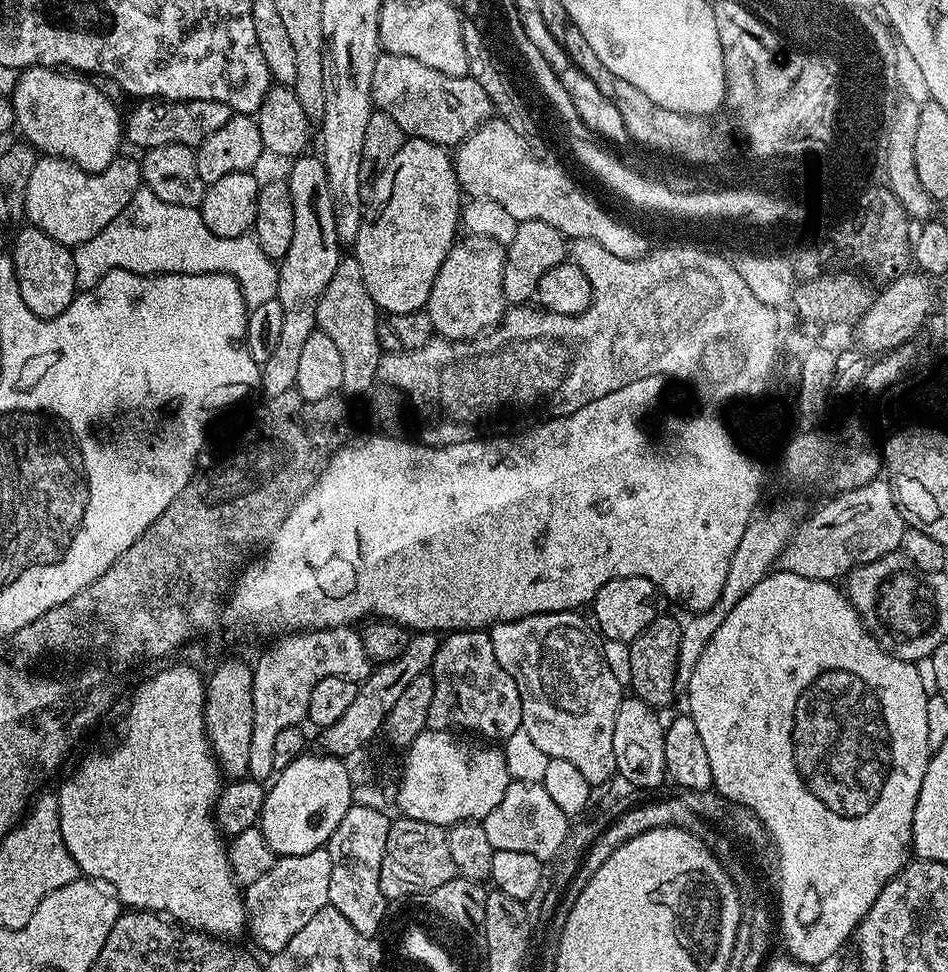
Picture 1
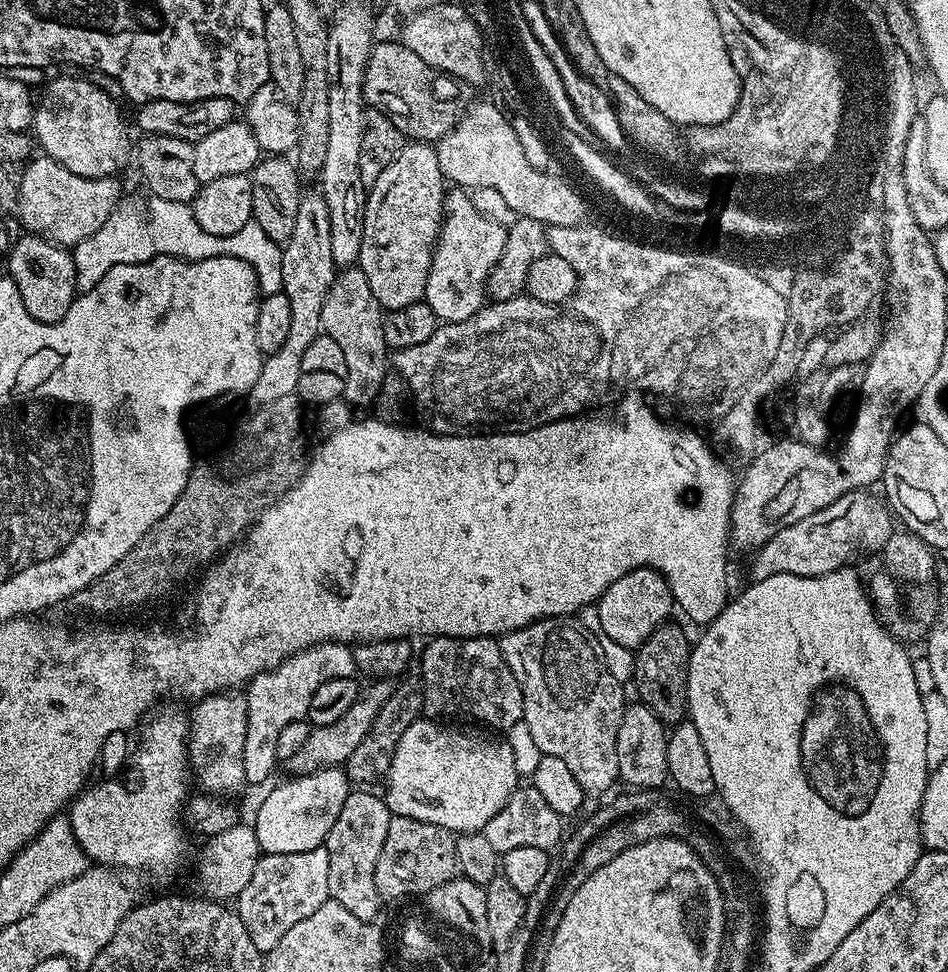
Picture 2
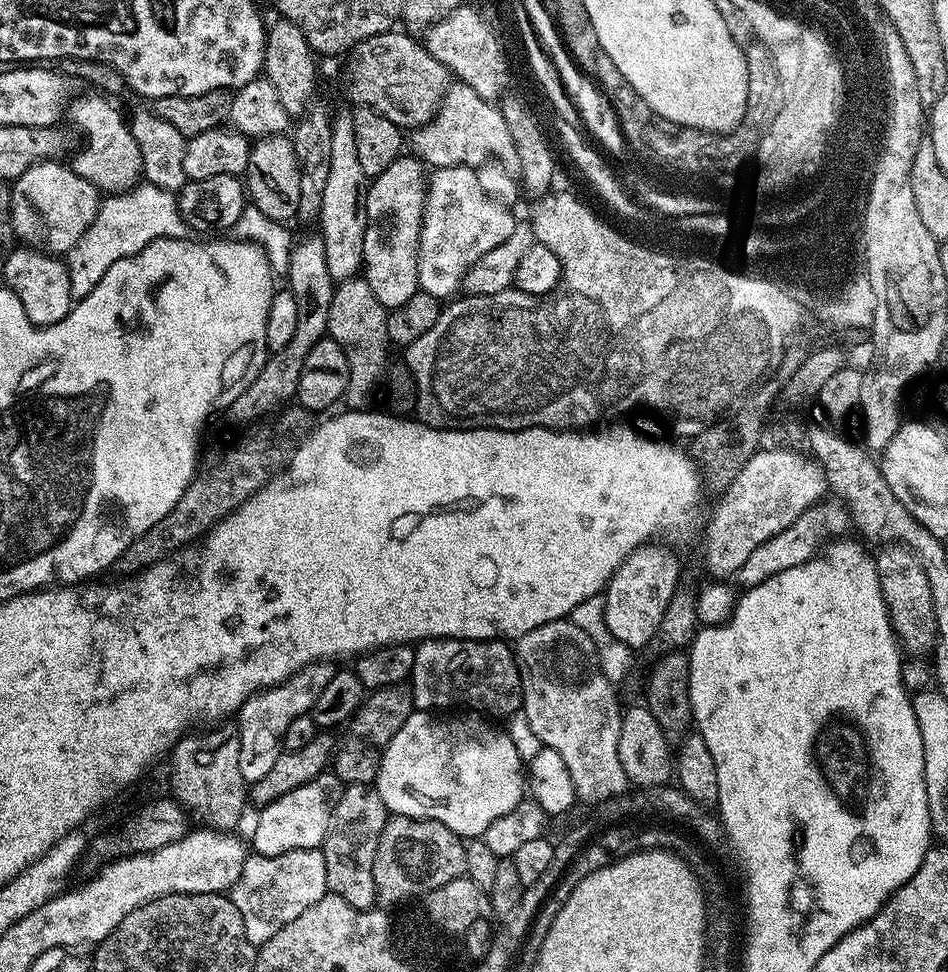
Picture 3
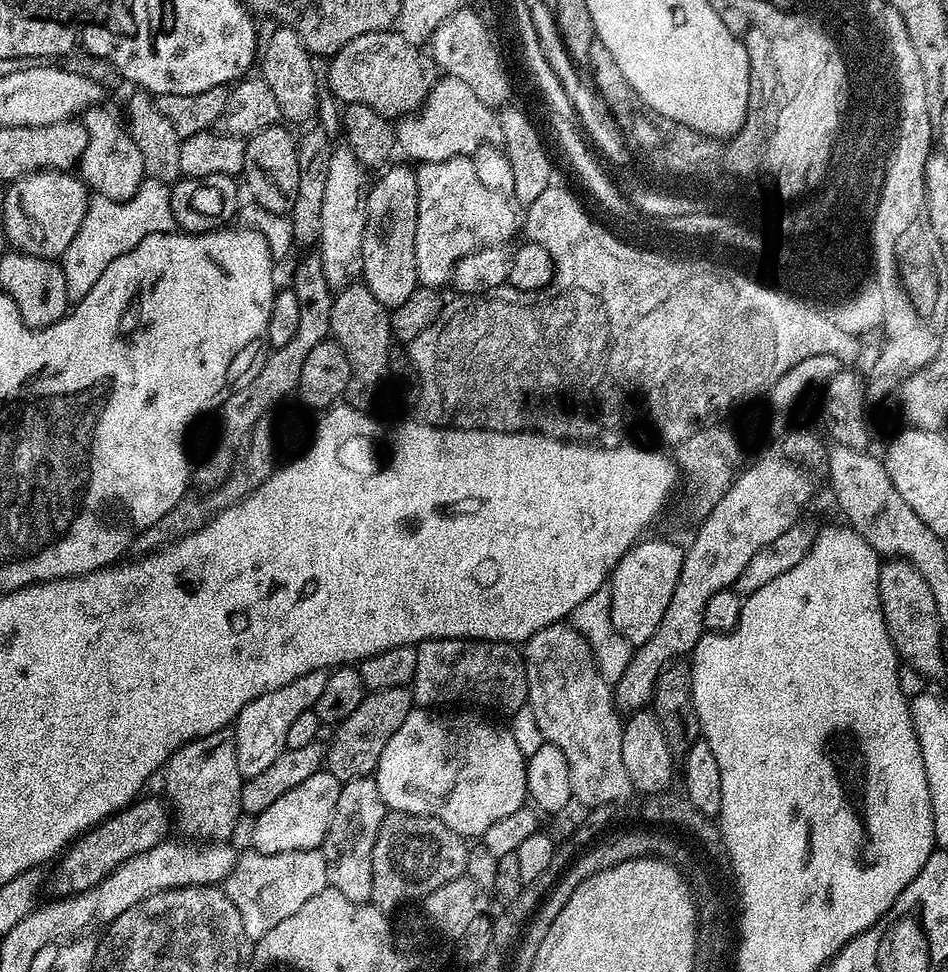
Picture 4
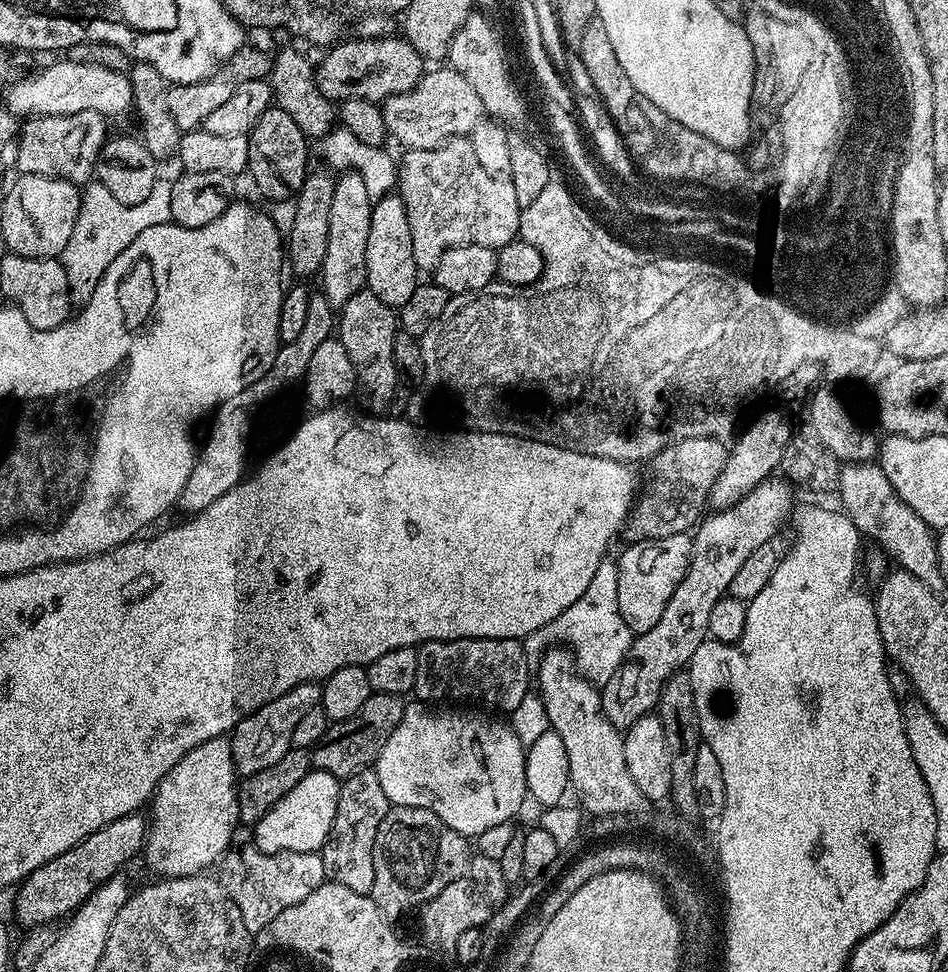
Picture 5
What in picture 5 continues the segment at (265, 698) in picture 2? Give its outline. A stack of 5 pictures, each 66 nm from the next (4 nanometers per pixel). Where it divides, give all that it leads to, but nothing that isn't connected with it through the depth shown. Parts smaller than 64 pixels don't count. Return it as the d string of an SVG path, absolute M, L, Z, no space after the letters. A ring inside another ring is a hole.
M316 682L299 684L294 686L294 690L282 694L282 698L274 698L274 702L262 706L238 722L238 726L233 728L230 733L230 739L233 764L241 777L254 774L258 770L266 770L266 766L274 766L274 762L278 762L278 758L282 758L288 753L294 738L294 726L298 726L298 722L302 718L302 714L306 714L306 710L319 705L320 690L321 685Z

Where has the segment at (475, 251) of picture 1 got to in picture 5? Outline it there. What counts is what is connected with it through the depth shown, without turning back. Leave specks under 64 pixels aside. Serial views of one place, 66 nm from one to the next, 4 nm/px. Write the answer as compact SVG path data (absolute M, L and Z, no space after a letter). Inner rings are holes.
M454 136L444 144L439 144L437 148L410 148L403 153L404 157L399 157L398 160L398 194L404 199L406 206L406 218L410 222L410 238L414 246L414 262L417 269L428 270L435 269L436 263L442 258L442 254L448 248L454 246L462 246L463 244L481 244L487 248L499 250L503 244L508 244L512 240L517 239L520 235L520 208L517 199L514 196L514 186L508 178L501 178L500 176L492 176L486 170L482 170L482 162L478 162L478 158L474 154L474 146L471 139L463 136Z

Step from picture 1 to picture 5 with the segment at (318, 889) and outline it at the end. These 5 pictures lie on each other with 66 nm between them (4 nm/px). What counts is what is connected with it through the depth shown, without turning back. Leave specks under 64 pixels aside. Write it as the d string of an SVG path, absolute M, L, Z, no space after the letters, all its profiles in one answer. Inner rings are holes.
M255 846L235 848L225 852L219 861L218 879L234 906L238 906L250 933L261 932L282 910L294 906L294 902L302 902L302 898L326 882L320 852L263 852Z

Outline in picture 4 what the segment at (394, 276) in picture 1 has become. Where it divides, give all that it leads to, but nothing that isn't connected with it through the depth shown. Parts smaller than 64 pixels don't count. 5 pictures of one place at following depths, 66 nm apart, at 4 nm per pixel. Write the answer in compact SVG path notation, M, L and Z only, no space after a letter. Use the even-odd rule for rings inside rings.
M407 163L385 167L379 173L380 181L373 183L368 189L368 221L366 234L362 238L362 283L389 310L398 307L418 286L416 279L416 259L414 258L414 234L418 226L418 182L416 173Z

